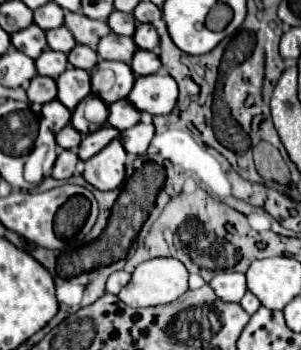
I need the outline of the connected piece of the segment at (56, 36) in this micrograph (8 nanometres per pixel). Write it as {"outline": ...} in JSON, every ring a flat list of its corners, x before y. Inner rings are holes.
{"outline":[[63,25,63,27,57,27,57,29,49,29,47,31,47,45,55,51,63,51,63,53,69,53,77,41,73,39,73,33]]}

